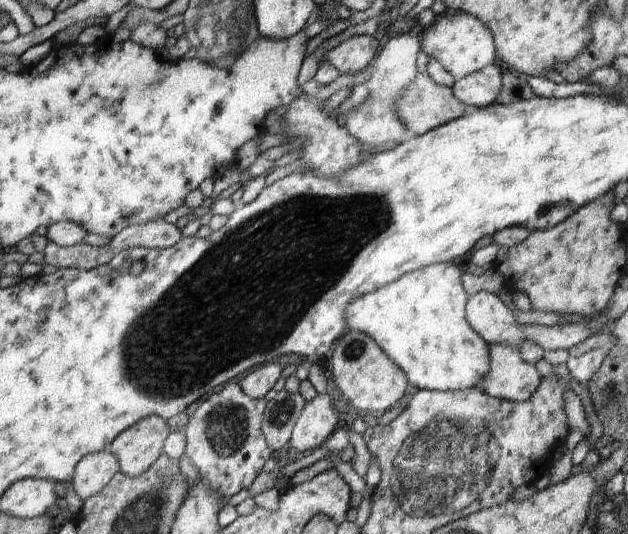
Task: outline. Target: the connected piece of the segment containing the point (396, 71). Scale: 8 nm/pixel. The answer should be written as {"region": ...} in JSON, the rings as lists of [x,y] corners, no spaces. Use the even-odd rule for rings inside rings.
{"region":[[[403,33],[389,39],[373,60],[371,78],[364,84],[369,91],[368,97],[357,110],[350,112],[346,119],[349,134],[355,136],[359,142],[367,144],[368,148],[372,149],[381,144],[389,144],[389,142],[399,144],[408,137],[405,124],[395,114],[395,102],[403,94],[401,90],[405,90],[409,84],[413,84],[413,80],[417,76],[415,62],[419,51],[421,51],[421,47],[417,36]]]}

